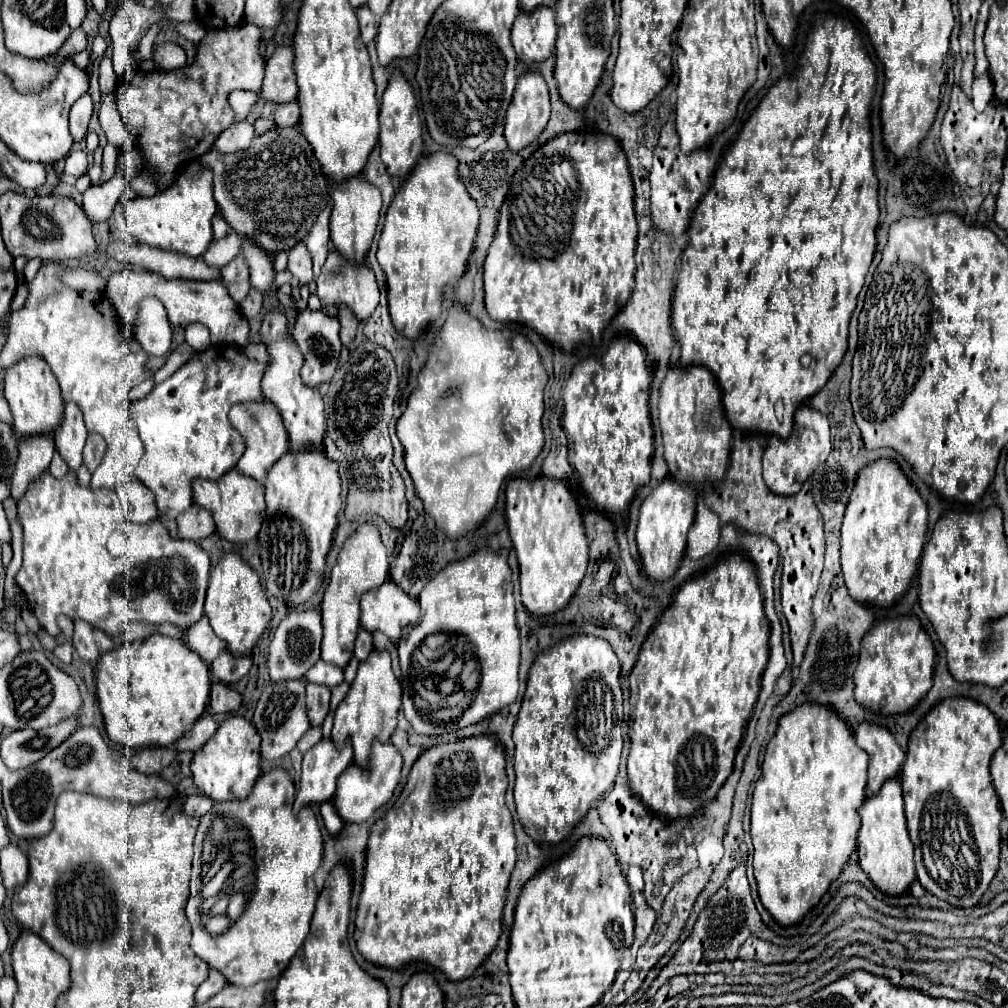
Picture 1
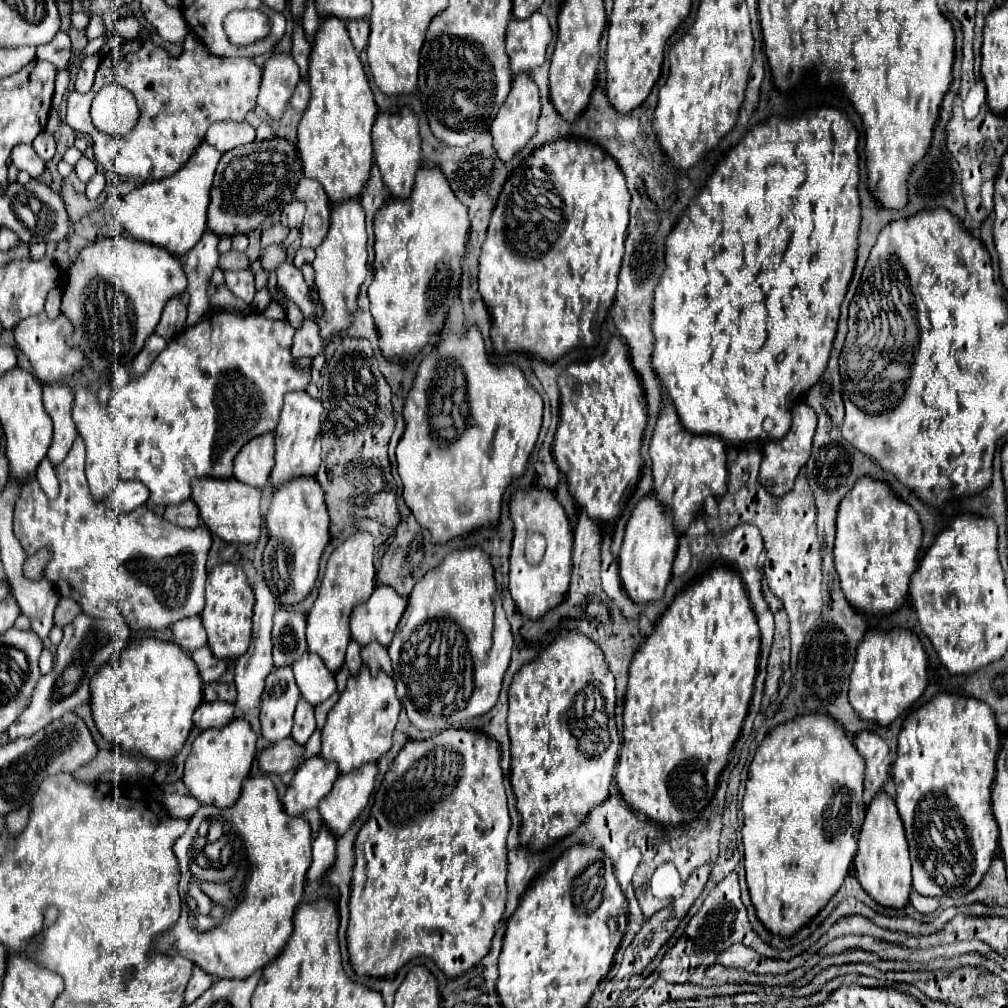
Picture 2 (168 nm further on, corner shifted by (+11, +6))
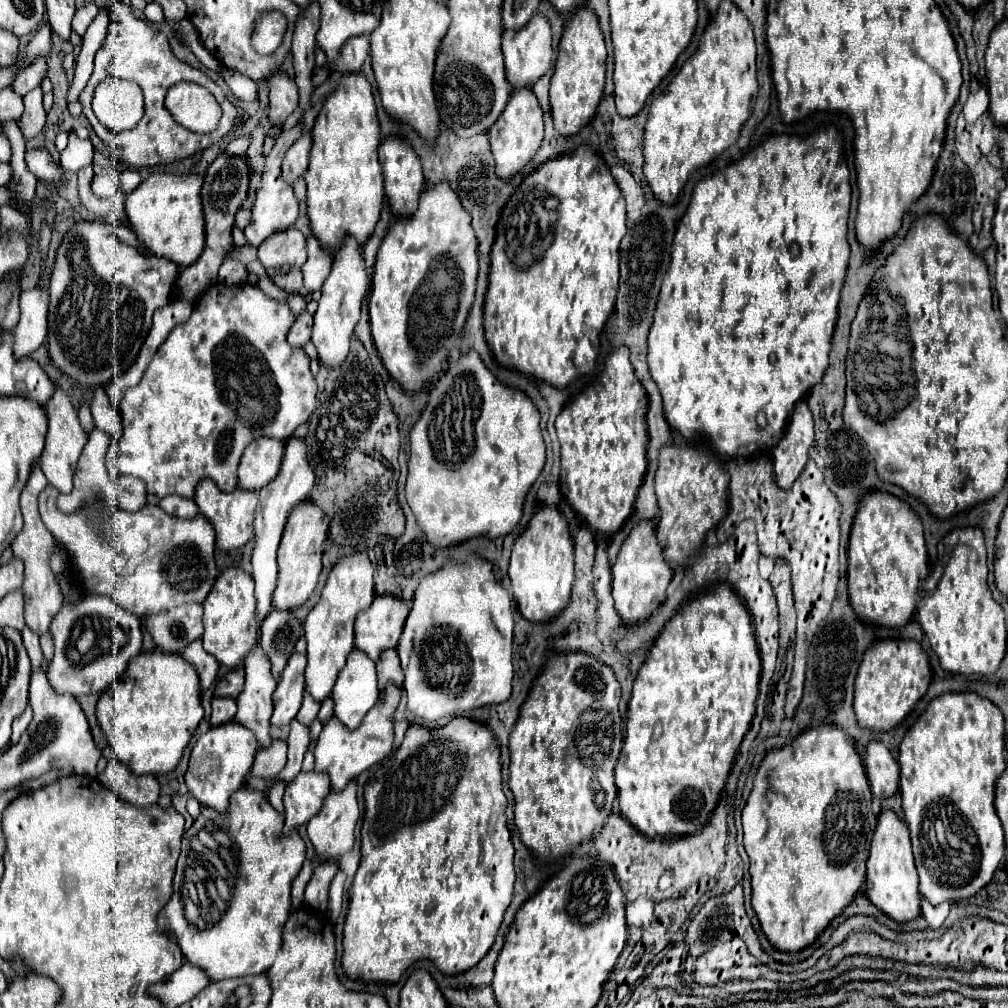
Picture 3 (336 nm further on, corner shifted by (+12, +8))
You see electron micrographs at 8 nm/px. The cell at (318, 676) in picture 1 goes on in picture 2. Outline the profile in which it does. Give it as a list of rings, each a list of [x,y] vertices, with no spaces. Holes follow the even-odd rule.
[[[304,652],[300,660],[292,664],[292,670],[296,676],[298,688],[302,692],[302,698],[308,704],[318,706],[336,692],[336,680],[330,674],[330,670],[324,666],[320,656],[312,652]]]

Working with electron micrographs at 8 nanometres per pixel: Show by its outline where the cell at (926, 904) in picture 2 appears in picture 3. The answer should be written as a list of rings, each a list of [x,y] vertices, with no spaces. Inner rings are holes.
[[[921,898],[921,914],[923,914],[923,918],[929,922],[929,926],[931,928],[939,928],[941,924],[943,924],[943,920],[947,918],[947,914],[949,914],[949,902],[943,902],[943,904],[931,904],[929,900],[923,900]]]

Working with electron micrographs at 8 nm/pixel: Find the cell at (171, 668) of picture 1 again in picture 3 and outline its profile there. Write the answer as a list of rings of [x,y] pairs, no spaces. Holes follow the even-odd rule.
[[[161,650],[141,652],[137,658],[131,658],[127,672],[105,694],[101,694],[97,702],[97,722],[103,728],[108,745],[112,747],[117,760],[131,766],[135,774],[165,774],[175,770],[201,718],[201,688],[195,666],[183,660],[183,656],[179,654],[169,654]]]

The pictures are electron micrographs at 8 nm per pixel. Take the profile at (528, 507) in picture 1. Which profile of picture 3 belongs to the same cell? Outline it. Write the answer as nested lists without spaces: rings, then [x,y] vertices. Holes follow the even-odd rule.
[[[553,506],[537,508],[525,532],[515,540],[509,564],[513,598],[523,618],[527,618],[529,622],[547,622],[567,606],[575,580],[573,566],[573,542],[567,520]]]

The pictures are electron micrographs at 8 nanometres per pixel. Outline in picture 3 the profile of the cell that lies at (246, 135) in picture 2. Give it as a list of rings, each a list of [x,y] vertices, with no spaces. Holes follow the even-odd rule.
[[[245,134],[245,136],[239,136],[239,138],[235,138],[233,142],[229,142],[229,146],[225,148],[225,152],[227,152],[227,154],[241,156],[241,154],[245,154],[245,152],[247,152],[249,144],[251,144],[251,136],[249,136],[249,134]]]

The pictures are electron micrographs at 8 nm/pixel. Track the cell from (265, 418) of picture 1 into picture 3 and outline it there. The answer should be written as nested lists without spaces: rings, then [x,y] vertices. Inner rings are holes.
[[[263,436],[259,440],[253,440],[241,456],[241,464],[237,470],[239,488],[259,490],[265,484],[269,484],[279,472],[281,458],[283,458],[281,440]]]

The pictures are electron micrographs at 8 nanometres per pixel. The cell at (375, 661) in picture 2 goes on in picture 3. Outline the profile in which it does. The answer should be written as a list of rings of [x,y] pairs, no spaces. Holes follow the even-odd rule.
[[[395,650],[383,652],[383,656],[379,656],[375,666],[379,672],[379,688],[385,688],[387,682],[395,682],[397,686],[403,684],[403,672],[401,672],[399,658],[397,658]]]

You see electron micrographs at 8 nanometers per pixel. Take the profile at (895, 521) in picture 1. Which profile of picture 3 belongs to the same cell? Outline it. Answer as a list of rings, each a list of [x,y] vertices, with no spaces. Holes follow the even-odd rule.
[[[879,490],[865,492],[863,496],[859,496],[859,512],[855,512],[847,548],[847,584],[849,584],[851,606],[863,622],[873,622],[889,628],[905,626],[915,614],[919,584],[929,574],[927,562],[929,556],[923,540],[923,524],[909,504],[905,504],[897,496]]]

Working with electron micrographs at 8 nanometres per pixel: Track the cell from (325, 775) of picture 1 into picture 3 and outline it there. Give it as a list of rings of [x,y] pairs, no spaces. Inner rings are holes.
[[[299,772],[291,784],[285,788],[285,832],[299,828],[319,812],[323,800],[331,792],[331,782],[325,772]]]

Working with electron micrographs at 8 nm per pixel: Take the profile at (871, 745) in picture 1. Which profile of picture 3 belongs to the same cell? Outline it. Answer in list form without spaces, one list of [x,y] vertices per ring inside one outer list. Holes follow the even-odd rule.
[[[873,740],[865,748],[865,768],[871,792],[877,798],[889,798],[899,788],[899,764],[883,742]]]

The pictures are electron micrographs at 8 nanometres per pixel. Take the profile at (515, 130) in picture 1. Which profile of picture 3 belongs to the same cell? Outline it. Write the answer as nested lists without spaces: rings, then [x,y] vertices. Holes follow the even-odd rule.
[[[519,88],[513,90],[511,100],[507,102],[507,108],[503,110],[503,116],[493,124],[493,128],[487,132],[491,142],[491,152],[495,158],[495,170],[499,178],[509,178],[517,174],[537,152],[541,140],[543,140],[543,110],[539,106],[537,96],[531,88]]]

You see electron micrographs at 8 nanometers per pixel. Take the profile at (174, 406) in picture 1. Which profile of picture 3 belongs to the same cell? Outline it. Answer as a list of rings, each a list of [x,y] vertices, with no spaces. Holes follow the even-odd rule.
[[[223,282],[211,284],[209,290],[195,302],[191,318],[185,324],[175,326],[173,332],[167,336],[167,340],[161,344],[161,348],[155,352],[155,356],[153,356],[149,368],[145,370],[141,382],[135,388],[129,388],[129,390],[123,392],[123,398],[121,398],[121,404],[119,404],[119,414],[121,414],[121,422],[123,422],[123,436],[119,438],[119,470],[121,470],[121,474],[129,474],[129,476],[137,476],[137,478],[145,480],[147,492],[155,494],[159,498],[165,498],[165,496],[171,496],[171,494],[193,498],[193,492],[195,492],[195,466],[197,466],[197,482],[203,480],[203,478],[209,478],[221,490],[231,492],[237,486],[239,458],[241,458],[245,446],[251,440],[255,440],[259,436],[271,436],[271,438],[285,440],[315,410],[317,384],[315,384],[315,376],[309,370],[311,358],[305,354],[305,350],[293,348],[287,342],[287,332],[291,330],[293,322],[295,322],[295,318],[293,318],[289,306],[279,304],[273,298],[265,296],[259,288],[253,288],[253,286],[247,286],[247,284],[239,284],[239,286],[227,286]]]

